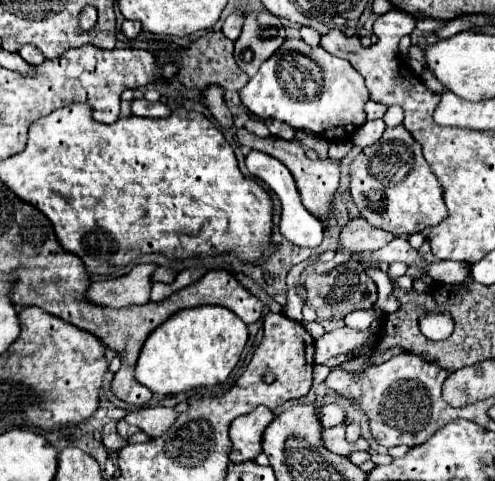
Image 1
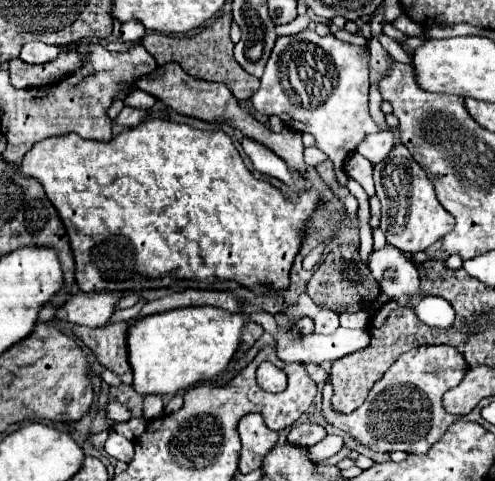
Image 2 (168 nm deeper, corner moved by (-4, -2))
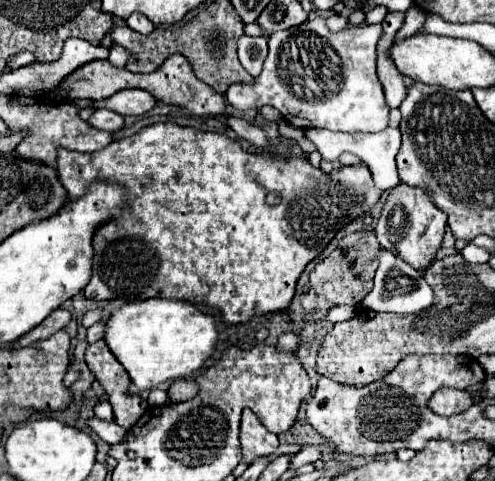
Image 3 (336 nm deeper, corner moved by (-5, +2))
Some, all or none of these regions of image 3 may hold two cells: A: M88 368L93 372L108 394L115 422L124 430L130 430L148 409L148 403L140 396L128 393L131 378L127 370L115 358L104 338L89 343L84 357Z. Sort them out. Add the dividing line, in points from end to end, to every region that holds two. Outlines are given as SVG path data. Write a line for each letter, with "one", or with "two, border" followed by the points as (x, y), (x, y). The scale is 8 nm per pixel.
A: one

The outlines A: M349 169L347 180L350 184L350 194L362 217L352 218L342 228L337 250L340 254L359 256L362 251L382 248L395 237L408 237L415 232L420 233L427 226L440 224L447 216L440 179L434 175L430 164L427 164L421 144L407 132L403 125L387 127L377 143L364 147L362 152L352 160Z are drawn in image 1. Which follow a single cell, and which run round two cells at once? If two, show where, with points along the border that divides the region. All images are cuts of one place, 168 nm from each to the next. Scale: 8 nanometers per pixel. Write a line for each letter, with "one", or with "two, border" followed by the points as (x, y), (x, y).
A: two, border (361, 218), (363, 217), (370, 224), (385, 229), (395, 236)

